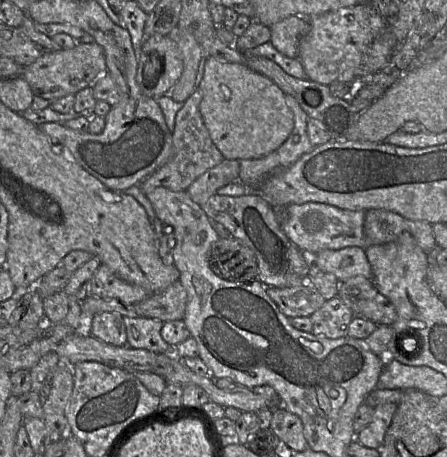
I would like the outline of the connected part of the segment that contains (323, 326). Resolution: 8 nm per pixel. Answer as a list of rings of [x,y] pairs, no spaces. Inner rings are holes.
[[[339,298],[326,300],[324,305],[314,312],[310,319],[314,335],[330,339],[344,337],[348,334],[348,327],[355,313]]]

